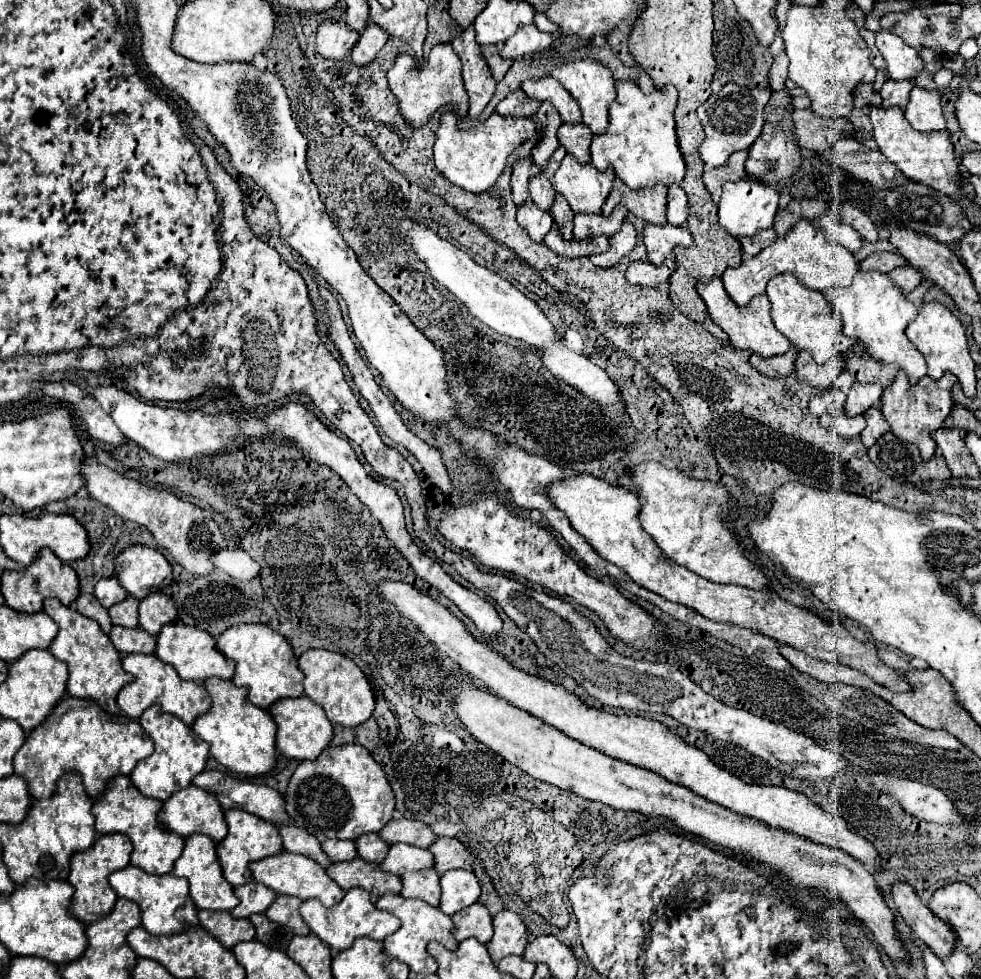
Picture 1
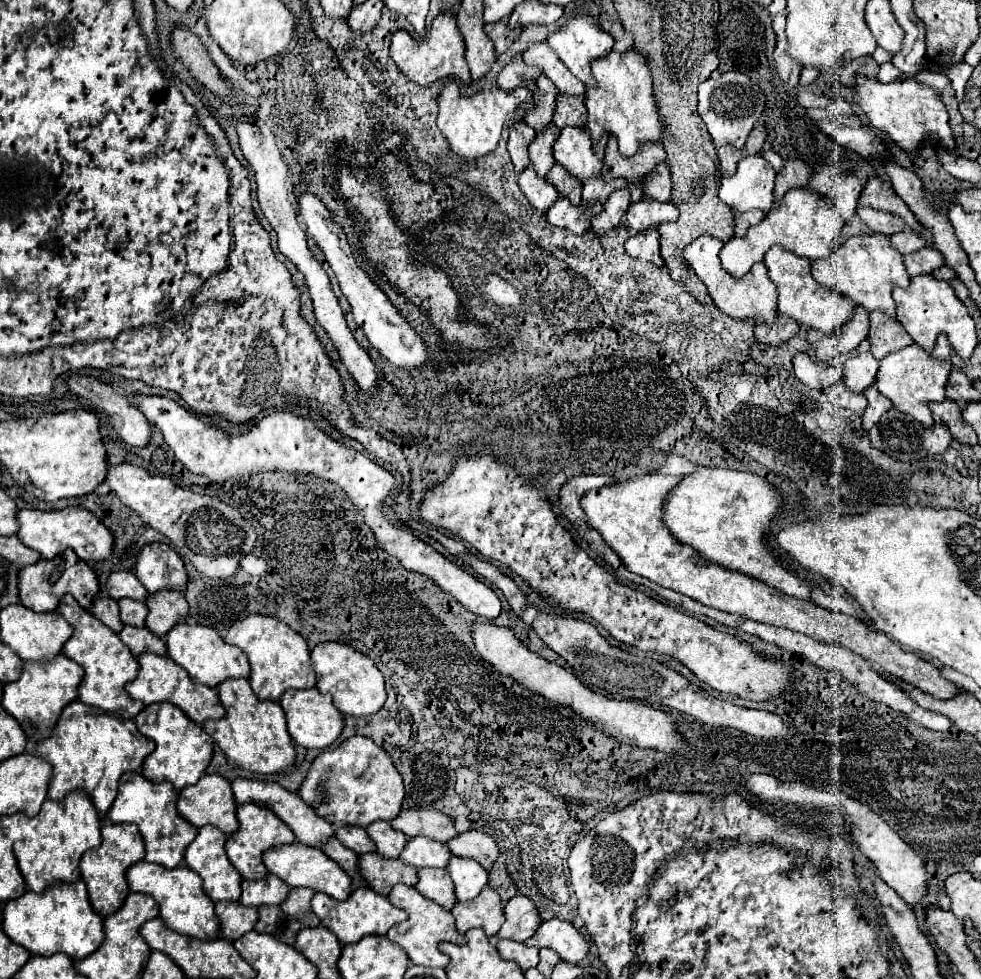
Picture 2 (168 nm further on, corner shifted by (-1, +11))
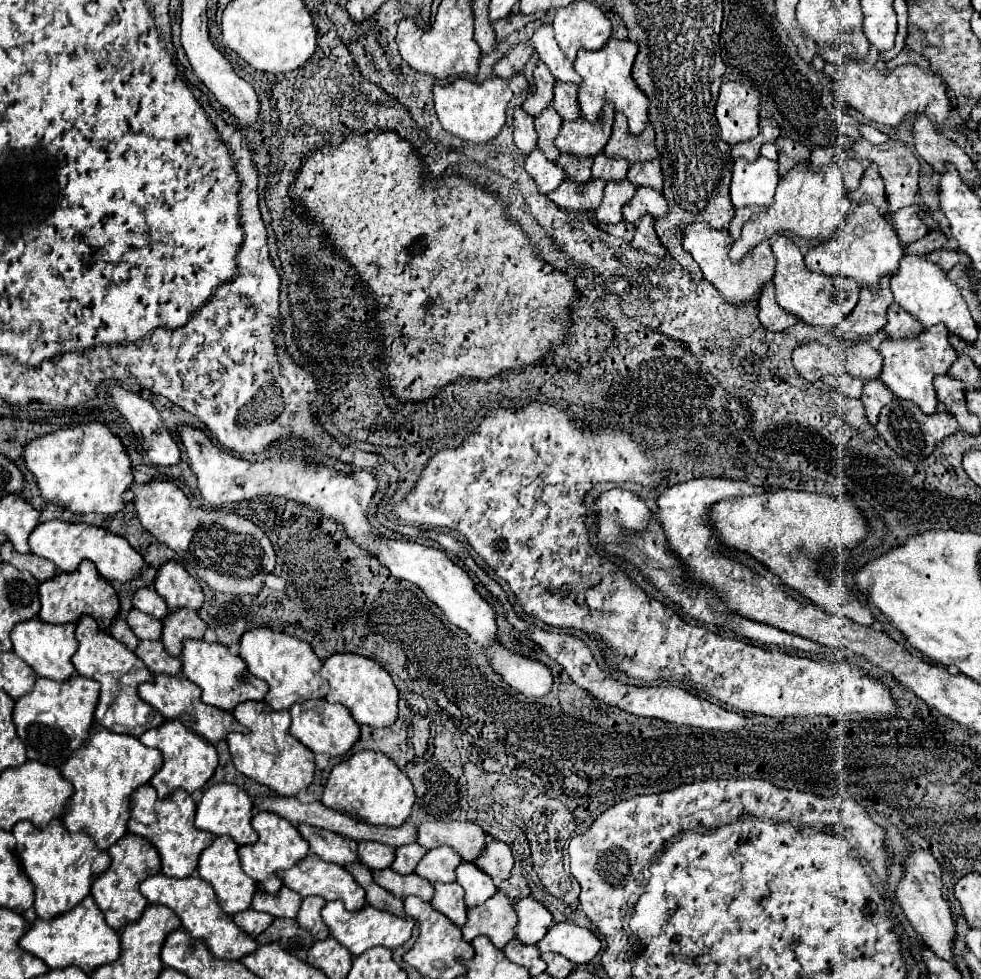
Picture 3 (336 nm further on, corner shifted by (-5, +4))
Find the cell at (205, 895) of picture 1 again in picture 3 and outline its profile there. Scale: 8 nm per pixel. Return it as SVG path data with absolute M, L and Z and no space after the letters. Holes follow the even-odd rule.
M230 836L214 838L214 842L200 854L196 870L202 880L212 884L216 898L218 898L218 904L226 914L236 914L236 912L250 908L252 896L256 892L256 882L242 872L240 860L238 860L238 844Z

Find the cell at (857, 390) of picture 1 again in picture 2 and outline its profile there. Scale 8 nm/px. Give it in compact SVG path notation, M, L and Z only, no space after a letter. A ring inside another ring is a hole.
M870 351L850 357L844 363L844 381L852 391L864 391L868 385L874 383L878 373L878 361L872 357Z

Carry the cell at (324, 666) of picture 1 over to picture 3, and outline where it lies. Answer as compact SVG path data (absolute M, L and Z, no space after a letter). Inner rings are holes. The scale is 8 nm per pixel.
M334 654L324 660L320 672L330 684L326 700L344 704L358 724L368 724L374 728L386 728L394 724L398 716L398 690L390 674L380 664L360 654Z

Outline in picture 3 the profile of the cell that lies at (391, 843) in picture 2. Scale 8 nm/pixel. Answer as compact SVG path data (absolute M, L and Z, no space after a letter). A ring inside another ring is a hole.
M404 844L396 848L396 860L392 864L392 870L400 872L400 874L410 874L414 872L416 864L420 862L420 858L426 854L426 850L420 844Z

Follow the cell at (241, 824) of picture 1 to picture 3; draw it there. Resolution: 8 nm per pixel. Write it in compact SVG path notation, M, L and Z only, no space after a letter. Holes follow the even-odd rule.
M258 812L252 818L252 828L258 832L258 842L240 846L238 852L244 852L244 854L238 854L238 856L240 856L242 870L256 882L264 882L268 876L280 870L292 868L298 860L302 860L308 854L308 844L300 836L300 832L294 828L294 824L284 820L282 816L276 816L274 812Z

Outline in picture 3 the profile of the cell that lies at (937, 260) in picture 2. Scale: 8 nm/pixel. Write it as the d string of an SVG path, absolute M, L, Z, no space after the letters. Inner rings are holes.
M944 248L944 250L936 250L936 252L926 254L926 258L928 258L928 260L932 260L934 264L938 264L944 272L948 272L950 268L954 268L954 266L960 262L960 252Z

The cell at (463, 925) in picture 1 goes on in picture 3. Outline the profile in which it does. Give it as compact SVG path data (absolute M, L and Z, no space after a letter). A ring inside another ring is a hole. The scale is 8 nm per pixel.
M496 892L484 904L468 910L468 920L462 926L462 936L466 942L470 942L472 938L484 934L496 948L504 948L508 940L514 938L514 926L516 912L510 900L502 892Z

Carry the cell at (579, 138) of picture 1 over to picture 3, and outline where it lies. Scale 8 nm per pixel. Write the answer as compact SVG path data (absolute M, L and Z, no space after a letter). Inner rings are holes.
M556 82L554 88L554 102L552 106L560 114L562 120L576 120L580 118L580 102L578 102L578 88L572 84Z

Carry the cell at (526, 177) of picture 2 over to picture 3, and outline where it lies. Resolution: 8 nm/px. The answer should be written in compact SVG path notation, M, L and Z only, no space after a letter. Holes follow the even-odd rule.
M538 148L526 156L526 172L536 180L540 194L556 190L566 178L564 172L560 172L560 166L546 160L546 156Z

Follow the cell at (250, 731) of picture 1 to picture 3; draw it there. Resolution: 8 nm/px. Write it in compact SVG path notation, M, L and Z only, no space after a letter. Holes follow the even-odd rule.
M242 702L234 708L234 718L246 726L248 734L228 734L226 744L238 772L272 788L282 796L296 796L314 776L314 754L300 744L290 732L290 712L276 712L264 702Z

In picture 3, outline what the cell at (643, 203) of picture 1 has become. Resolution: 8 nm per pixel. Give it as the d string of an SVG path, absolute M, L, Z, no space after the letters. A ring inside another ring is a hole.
M616 112L614 118L614 130L612 130L612 140L608 140L604 148L606 158L622 158L628 160L630 164L636 162L648 162L658 158L658 150L654 146L654 128L648 124L646 132L640 136L628 136L628 124L620 112Z

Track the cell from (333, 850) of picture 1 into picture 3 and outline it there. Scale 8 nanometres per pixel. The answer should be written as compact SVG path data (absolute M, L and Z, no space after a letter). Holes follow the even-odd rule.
M358 842L358 858L370 870L390 868L394 860L394 848L388 848L380 842Z

